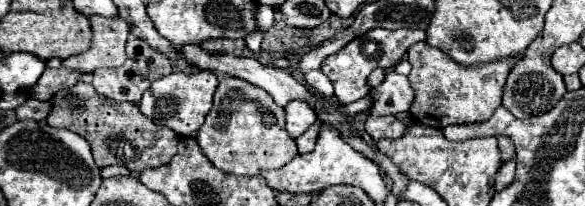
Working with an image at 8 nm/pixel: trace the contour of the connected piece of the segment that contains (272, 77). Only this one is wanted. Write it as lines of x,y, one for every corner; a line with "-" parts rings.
189,44
189,46
183,46
181,52
185,54
185,58
187,58
189,62
193,62
195,66
199,66
201,70
215,70
215,72
219,72
219,74
229,74
229,76
235,76
235,78
243,78
243,80
247,80
249,84
255,84
255,86
263,88
265,92
269,92
269,94
273,96
273,100
275,100
279,106
285,106
285,104
291,102
291,100
305,100
305,102
309,102
311,106
315,106
313,94
311,94
303,84
299,84
289,72
279,70
279,68
271,68
271,66
263,66
263,64
257,62
255,58
245,58
245,56
237,58
237,56
231,56
231,54
209,54
209,52
199,50
199,48
201,48
201,46
191,46
191,44

